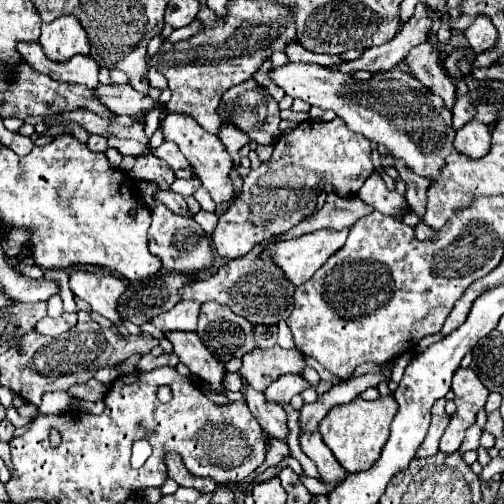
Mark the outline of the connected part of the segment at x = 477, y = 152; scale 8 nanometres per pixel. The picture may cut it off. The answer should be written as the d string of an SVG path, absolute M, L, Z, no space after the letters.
M473 120L457 130L457 136L455 136L457 152L467 154L471 158L481 158L481 154L487 154L489 146L491 146L491 132L487 124Z

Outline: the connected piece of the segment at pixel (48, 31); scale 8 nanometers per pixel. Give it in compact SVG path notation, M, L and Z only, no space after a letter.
M73 14L59 16L53 22L43 24L39 42L45 54L57 62L65 62L75 54L89 54L87 32Z

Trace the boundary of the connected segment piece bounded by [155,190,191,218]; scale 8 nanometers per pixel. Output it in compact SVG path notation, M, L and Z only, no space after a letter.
M159 190L157 196L163 204L167 204L173 212L177 212L179 216L185 216L185 218L191 218L189 216L189 208L187 208L187 202L185 202L185 196L183 194L177 194L173 190Z

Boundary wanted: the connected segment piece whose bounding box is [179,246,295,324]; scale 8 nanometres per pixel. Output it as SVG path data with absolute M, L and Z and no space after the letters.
M255 246L249 254L245 254L243 258L237 258L237 260L231 260L227 266L219 268L219 272L215 272L207 280L197 280L197 282L183 286L179 290L181 298L195 300L199 304L203 304L207 300L213 300L219 304L229 304L229 308L235 314L247 318L253 324L277 324L279 320L287 320L291 314L291 306L295 306L293 304L295 286L291 286L291 282L287 282L287 278L283 278L283 274L279 274L277 266L259 262L261 250L265 250L265 246Z

